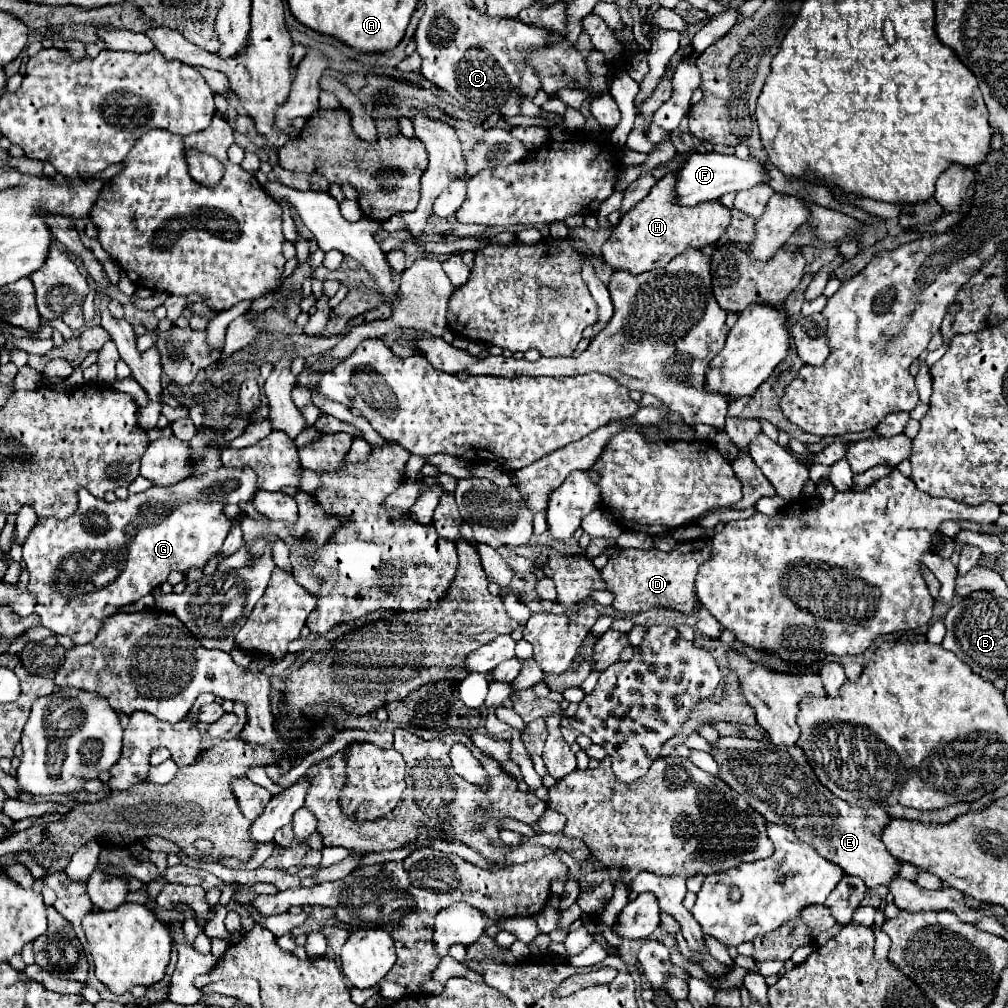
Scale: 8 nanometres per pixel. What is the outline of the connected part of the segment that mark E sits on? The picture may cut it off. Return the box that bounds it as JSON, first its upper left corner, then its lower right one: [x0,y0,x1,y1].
[711,737,897,887]

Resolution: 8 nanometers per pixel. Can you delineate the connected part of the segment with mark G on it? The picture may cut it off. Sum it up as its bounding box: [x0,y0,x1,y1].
[23,467,257,645]

